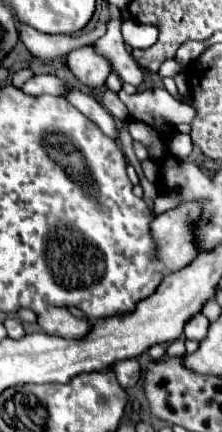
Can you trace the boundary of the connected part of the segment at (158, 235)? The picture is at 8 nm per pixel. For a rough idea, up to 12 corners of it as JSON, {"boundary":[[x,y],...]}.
{"boundary":[[183,204],[149,224],[169,274],[197,256],[199,206]]}

